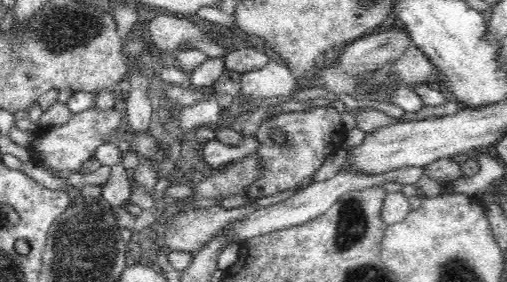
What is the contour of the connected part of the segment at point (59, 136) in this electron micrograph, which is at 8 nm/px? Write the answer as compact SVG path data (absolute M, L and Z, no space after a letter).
M95 105L80 113L75 113L62 126L47 126L33 130L33 141L27 147L30 159L44 169L60 176L79 173L83 165L95 157L97 149L109 143L118 130L126 128L125 112L123 107L110 109L97 108Z

